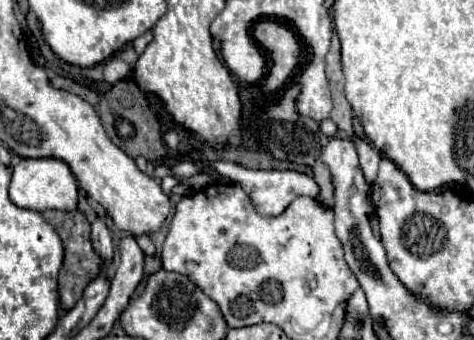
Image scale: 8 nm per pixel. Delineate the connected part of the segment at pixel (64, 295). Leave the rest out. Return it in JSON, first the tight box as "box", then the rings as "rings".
{"box":[43,211,103,311],"rings":[[[45,211],[43,213],[45,221],[49,225],[53,225],[53,229],[59,233],[63,245],[65,245],[65,263],[61,267],[61,273],[59,273],[59,303],[65,311],[73,309],[73,305],[79,301],[79,297],[83,295],[85,287],[97,277],[101,275],[101,267],[103,267],[103,257],[99,253],[95,253],[93,245],[91,245],[91,229],[89,229],[89,219],[85,213],[81,211]]]}

